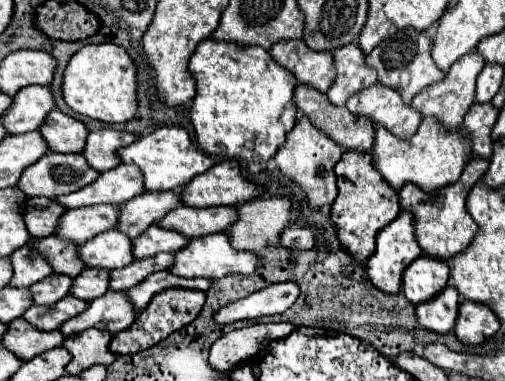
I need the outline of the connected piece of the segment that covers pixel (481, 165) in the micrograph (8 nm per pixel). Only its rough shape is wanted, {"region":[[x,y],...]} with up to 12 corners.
{"region":[[470,160],[440,196],[412,184],[400,206],[414,214],[426,256],[450,260],[470,246],[478,226],[468,192],[488,160]]}

